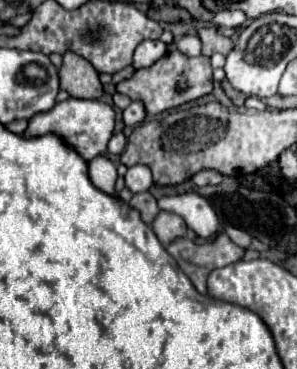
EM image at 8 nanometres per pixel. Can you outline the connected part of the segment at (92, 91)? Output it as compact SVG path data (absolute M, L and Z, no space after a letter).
M68 51L64 53L64 63L60 67L60 89L70 97L78 99L100 99L102 83L98 71L80 55Z

